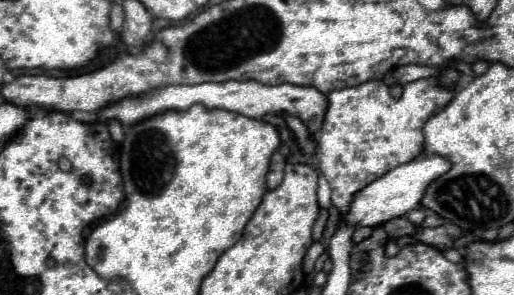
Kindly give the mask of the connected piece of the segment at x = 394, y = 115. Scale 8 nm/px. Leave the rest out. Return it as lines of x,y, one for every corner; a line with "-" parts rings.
422,78
416,82
410,82
404,86
404,92
400,100
392,100
390,90
384,82
370,80
360,86
352,88
342,88
342,90
332,90
328,94
330,106
328,106
328,116
324,122
324,128
318,134
318,170
320,174
326,176
332,188
332,204
340,210
346,212
352,196
370,184
372,180
384,176
388,170
406,164
414,160
418,154
422,154
424,148
424,136
422,136
422,126
424,122
440,112
454,96
454,88
444,88
438,78

